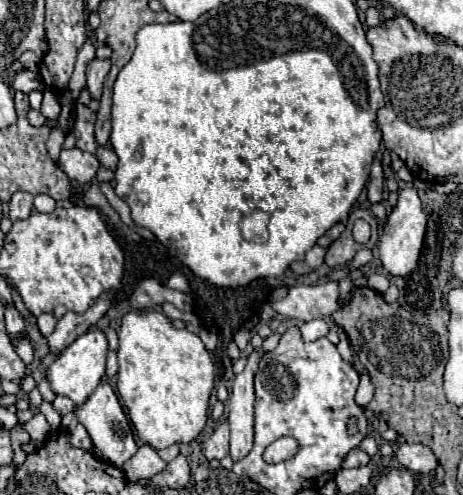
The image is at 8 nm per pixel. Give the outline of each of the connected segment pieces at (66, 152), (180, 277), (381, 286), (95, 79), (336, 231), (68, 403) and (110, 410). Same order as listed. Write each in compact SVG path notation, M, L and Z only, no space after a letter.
M63 149L61 151L61 167L69 175L69 179L75 179L79 183L89 183L97 169L99 169L99 159L87 151L81 149Z
M181 272L173 273L167 285L169 285L171 289L183 291L183 293L187 293L188 291L192 292L187 277Z
M372 274L368 278L368 283L370 288L375 288L376 291L385 292L390 286L390 280L387 276L381 274Z
M93 59L87 65L87 91L91 93L93 99L101 99L101 91L103 91L103 79L109 73L109 59Z
M343 223L333 225L333 227L331 227L331 229L329 229L329 231L327 231L319 241L317 241L317 243L319 243L321 247L329 247L329 245L331 245L339 235L341 235L341 231L343 231L343 229L345 229L345 225L343 225Z
M57 397L55 401L53 401L53 407L55 407L55 411L63 417L63 415L67 415L67 413L71 413L73 409L75 409L75 405L73 405L73 401L69 399L69 397Z
M103 379L99 383L99 387L95 389L95 393L87 399L85 405L77 407L77 419L79 423L87 429L95 449L101 451L101 459L115 465L115 467L121 467L127 459L131 459L135 453L137 453L137 443L135 443L135 437L133 437L133 431L131 431L131 425L127 421L127 415L115 395L115 391L111 389L111 385L107 383L107 379Z

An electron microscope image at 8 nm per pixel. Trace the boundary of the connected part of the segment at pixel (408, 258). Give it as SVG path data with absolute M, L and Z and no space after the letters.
M403 189L399 191L399 201L391 215L387 217L379 238L379 259L383 267L393 277L407 277L419 261L425 241L425 227L427 227L427 215L421 209L421 201L415 189Z

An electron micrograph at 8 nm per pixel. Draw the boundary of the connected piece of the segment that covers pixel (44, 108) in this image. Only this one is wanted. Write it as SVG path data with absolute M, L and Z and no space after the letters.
M43 91L43 101L40 112L47 119L57 119L59 117L59 101L52 91Z

